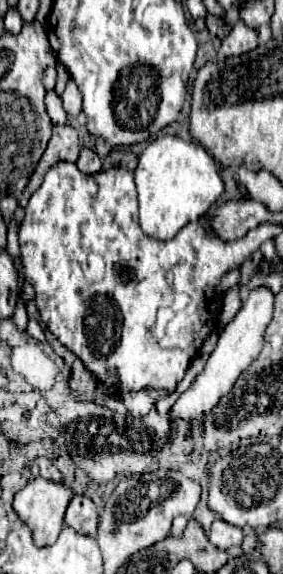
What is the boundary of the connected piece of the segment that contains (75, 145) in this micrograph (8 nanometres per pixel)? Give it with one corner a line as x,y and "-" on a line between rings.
53,125
53,135
49,139
49,145
41,157
41,161
37,163
27,187
23,189
23,195
19,199
21,207
27,207
29,197
39,189
39,185
43,183
45,173
57,163
57,161
77,161
81,151
79,145
79,137
77,131
71,125

